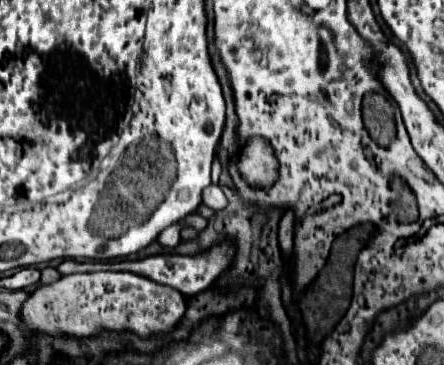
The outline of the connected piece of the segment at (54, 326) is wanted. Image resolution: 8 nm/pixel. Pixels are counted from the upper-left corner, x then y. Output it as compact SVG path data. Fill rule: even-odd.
M132 272L70 274L54 284L40 286L22 306L22 318L30 328L56 334L92 336L102 328L134 330L140 336L168 332L184 314L184 296L170 286L158 284Z

